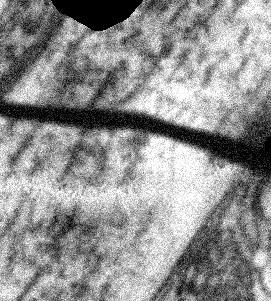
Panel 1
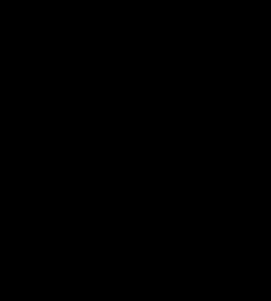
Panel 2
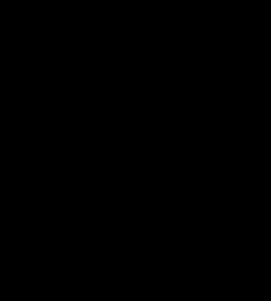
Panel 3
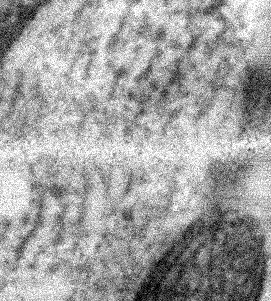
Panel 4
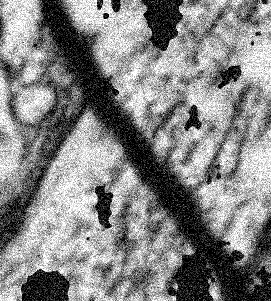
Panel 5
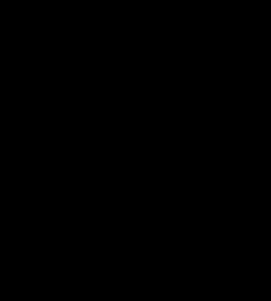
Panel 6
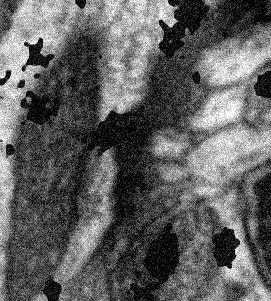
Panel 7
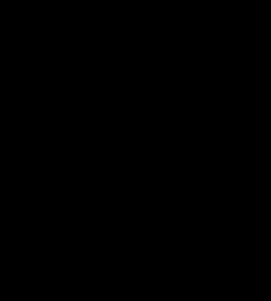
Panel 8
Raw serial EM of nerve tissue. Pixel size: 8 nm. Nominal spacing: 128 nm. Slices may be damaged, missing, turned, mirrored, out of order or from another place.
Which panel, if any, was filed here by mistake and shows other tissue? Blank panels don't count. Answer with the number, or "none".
none

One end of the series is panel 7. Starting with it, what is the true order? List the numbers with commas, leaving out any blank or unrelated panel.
7, 4, 5, 1

